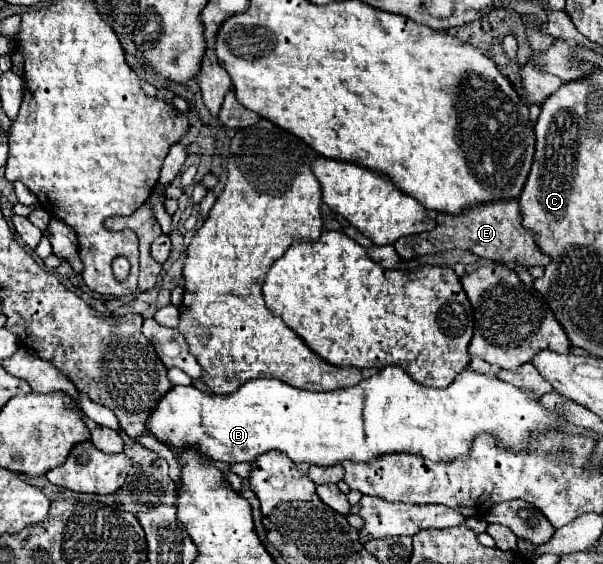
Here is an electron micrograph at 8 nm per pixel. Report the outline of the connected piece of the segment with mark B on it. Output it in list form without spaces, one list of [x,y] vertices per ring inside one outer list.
[[[386,366],[372,378],[362,380],[358,386],[332,390],[332,392],[308,392],[294,386],[286,386],[282,380],[250,380],[232,394],[202,392],[194,386],[172,386],[162,400],[158,400],[154,412],[146,420],[146,428],[174,450],[194,448],[208,460],[224,464],[252,462],[264,452],[280,450],[290,456],[296,464],[308,462],[316,466],[332,466],[342,460],[366,462],[390,452],[420,454],[428,460],[454,460],[470,454],[472,440],[482,432],[492,432],[504,448],[514,452],[526,450],[532,432],[558,430],[554,422],[562,418],[558,412],[540,406],[540,400],[526,396],[526,392],[498,380],[494,374],[478,374],[470,368],[460,372],[456,380],[444,388],[428,388],[414,382],[400,366]]]

